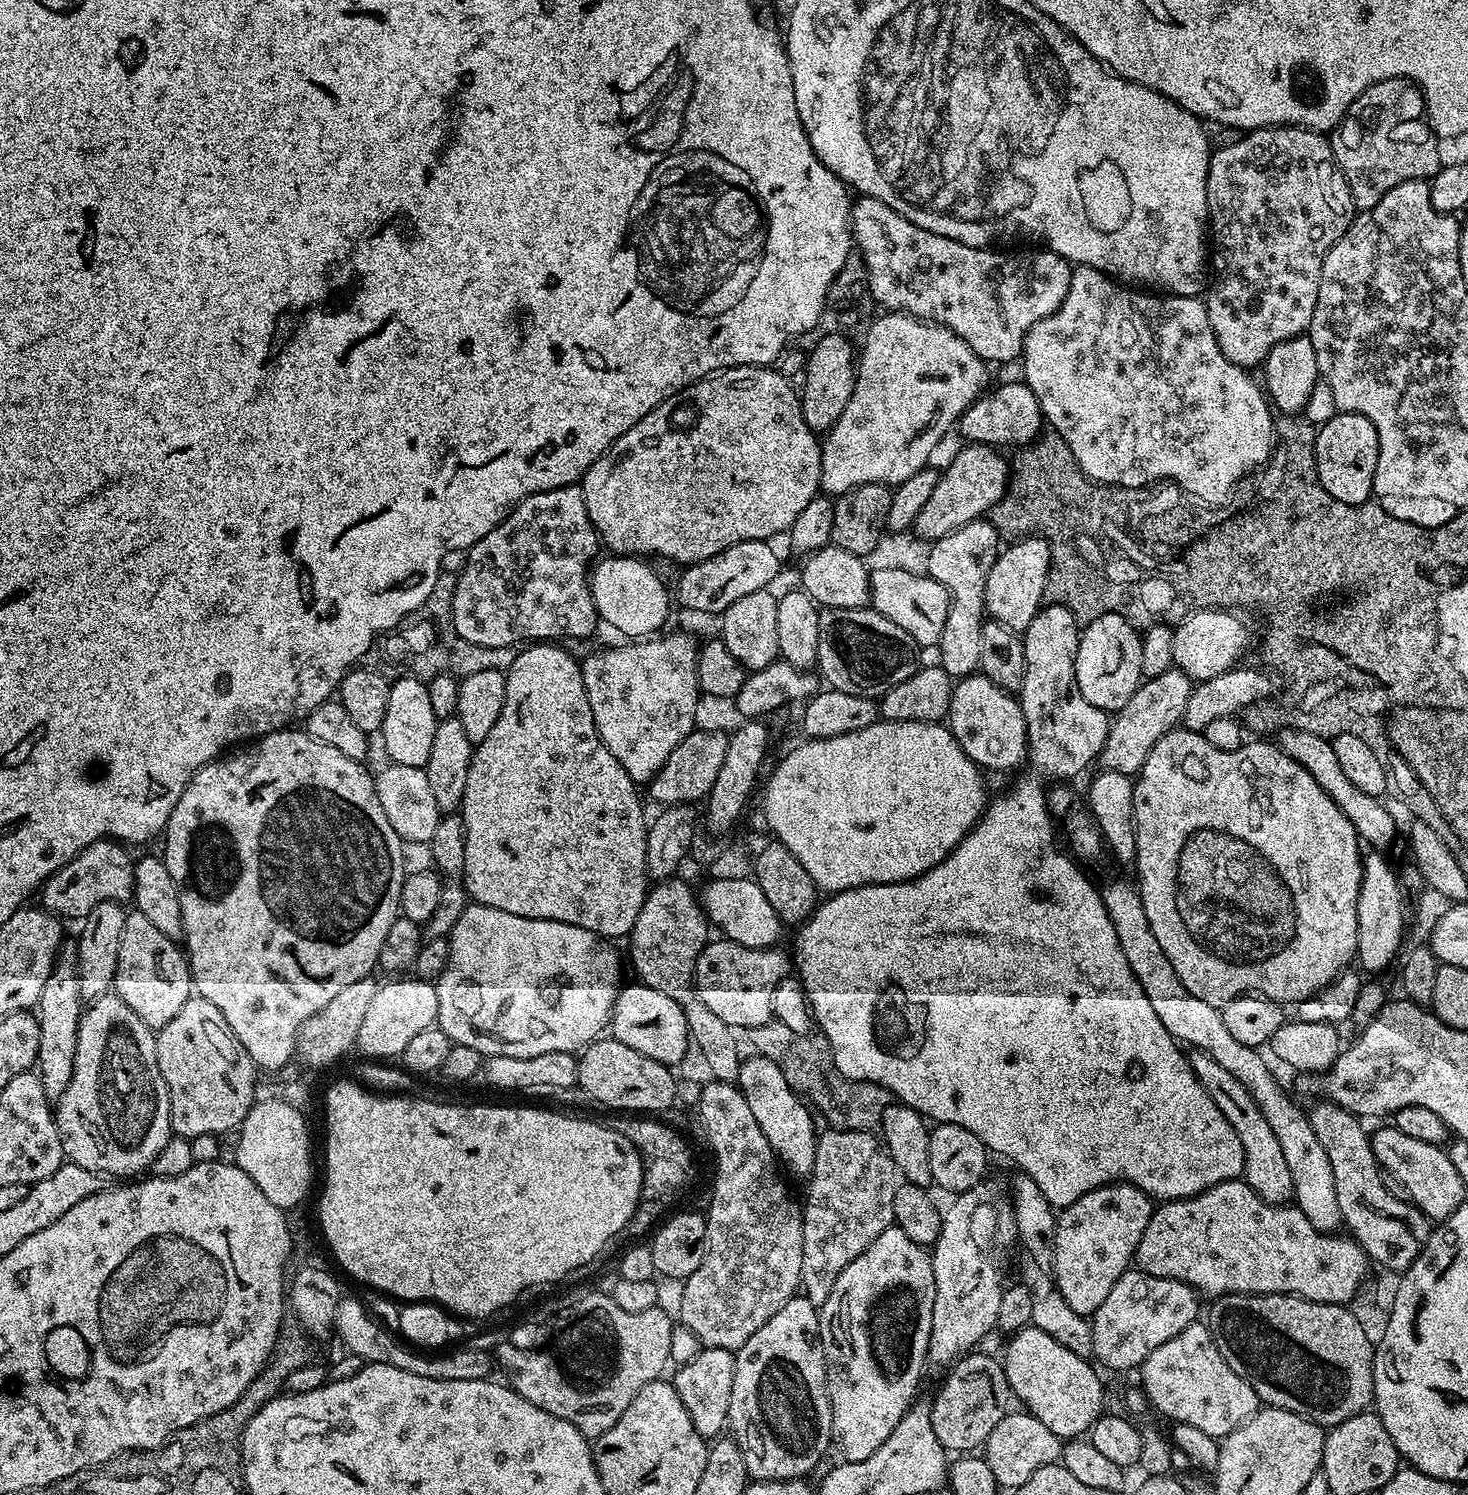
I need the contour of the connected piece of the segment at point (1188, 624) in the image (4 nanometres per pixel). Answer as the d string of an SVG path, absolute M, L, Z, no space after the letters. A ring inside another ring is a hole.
M1201 608L1199 612L1190 612L1188 617L1172 628L1174 634L1174 654L1172 663L1193 682L1218 678L1218 674L1228 672L1241 663L1240 655L1248 648L1248 624L1235 611L1215 608Z

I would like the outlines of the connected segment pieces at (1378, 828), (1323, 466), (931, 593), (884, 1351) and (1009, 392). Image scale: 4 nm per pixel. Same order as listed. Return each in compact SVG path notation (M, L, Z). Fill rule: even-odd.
M1286 728L1278 732L1278 743L1281 750L1290 758L1294 758L1294 762L1301 764L1312 775L1314 782L1318 782L1318 786L1326 790L1326 794L1339 806L1342 814L1350 818L1356 835L1365 845L1373 844L1370 846L1376 850L1386 849L1384 847L1396 836L1395 818L1380 805L1381 801L1377 797L1366 794L1366 790L1358 790L1358 786L1354 786L1354 782L1350 782L1350 778L1342 774L1338 766L1338 757L1334 755L1334 746L1329 737L1310 734L1310 730Z
M1337 412L1330 422L1319 425L1316 433L1316 458L1314 466L1318 470L1318 478L1324 489L1338 502L1347 504L1367 504L1373 495L1372 483L1374 482L1374 470L1378 466L1378 434L1374 426L1366 418L1362 418L1353 412Z
M873 567L870 572L871 607L878 614L890 618L894 626L902 626L913 644L921 649L935 649L942 638L942 626L946 626L948 592L927 574L910 574L907 570L882 570Z
M893 1226L882 1230L882 1234L878 1234L878 1238L874 1238L874 1242L870 1242L870 1246L866 1246L866 1250L862 1250L862 1254L858 1254L858 1258L854 1258L854 1262L850 1262L850 1266L846 1266L846 1270L842 1270L842 1274L838 1274L838 1278L830 1290L830 1298L826 1298L826 1302L819 1305L818 1311L820 1314L820 1345L824 1351L824 1361L828 1371L828 1397L832 1411L832 1444L844 1455L841 1457L845 1461L862 1462L866 1458L870 1458L870 1454L874 1454L874 1450L878 1450L878 1446L882 1446L882 1442L886 1442L886 1438L890 1438L894 1426L898 1426L898 1422L902 1422L902 1418L908 1413L908 1408L917 1399L916 1391L920 1388L920 1375L926 1372L930 1318L934 1318L934 1266L929 1249L923 1244L906 1238L906 1234L902 1234L900 1228Z
M1017 382L1017 384L1004 384L993 392L988 390L981 394L961 414L958 429L960 428L961 434L965 436L963 439L973 444L1023 446L1032 443L1037 436L1041 435L1045 424L1045 418L1038 406L1038 398L1034 398L1027 384Z

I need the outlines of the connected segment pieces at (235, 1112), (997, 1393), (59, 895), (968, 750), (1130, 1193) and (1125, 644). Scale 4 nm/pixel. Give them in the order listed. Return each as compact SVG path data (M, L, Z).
M198 994L191 996L186 1006L156 1032L156 1053L170 1098L170 1122L175 1135L220 1138L223 1132L235 1133L239 1129L258 1096L258 1069L214 1002L206 1002Z
M973 1350L960 1357L955 1364L947 1369L948 1377L944 1380L944 1385L937 1390L936 1396L932 1400L932 1429L934 1434L938 1434L938 1442L952 1454L972 1454L977 1451L990 1438L990 1430L1002 1422L1002 1418L1010 1411L1010 1389L1008 1379L1004 1373L1003 1363L992 1356L987 1356L981 1350Z
M111 838L94 842L78 853L66 866L62 866L39 889L39 903L45 912L63 918L65 921L83 921L98 902L118 902L124 904L132 900L134 890L133 857L128 857L129 849L123 843Z
M982 674L965 676L955 681L946 727L952 731L958 746L981 769L1016 768L1028 755L1026 718L1019 699L998 687Z
M1113 1182L1103 1188L1090 1190L1090 1194L1082 1194L1078 1202L1057 1215L1054 1262L1050 1276L1074 1314L1091 1318L1098 1306L1106 1302L1114 1282L1118 1282L1118 1278L1129 1271L1136 1247L1138 1242L1142 1242L1142 1234L1153 1211L1151 1196L1133 1184Z
M1116 612L1102 614L1094 618L1094 622L1083 625L1076 655L1076 681L1082 698L1086 698L1090 706L1115 714L1139 690L1145 679L1140 638L1137 625L1128 616L1119 616Z

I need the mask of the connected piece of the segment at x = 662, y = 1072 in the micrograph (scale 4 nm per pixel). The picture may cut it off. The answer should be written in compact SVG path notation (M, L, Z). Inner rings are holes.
M597 1038L579 1053L576 1066L576 1082L578 1087L584 1091L584 1095L589 1101L597 1100L598 1103L605 1104L608 1108L616 1108L612 1110L619 1110L624 1114L664 1114L660 1112L666 1111L671 1104L675 1105L677 1103L678 1080L677 1077L672 1077L672 1072L673 1069L669 1067L669 1065L663 1064L662 1062L654 1062L654 1058L646 1058L646 1054L638 1054L638 1050L630 1050L630 1046L622 1046L622 1042L618 1042L611 1038Z

